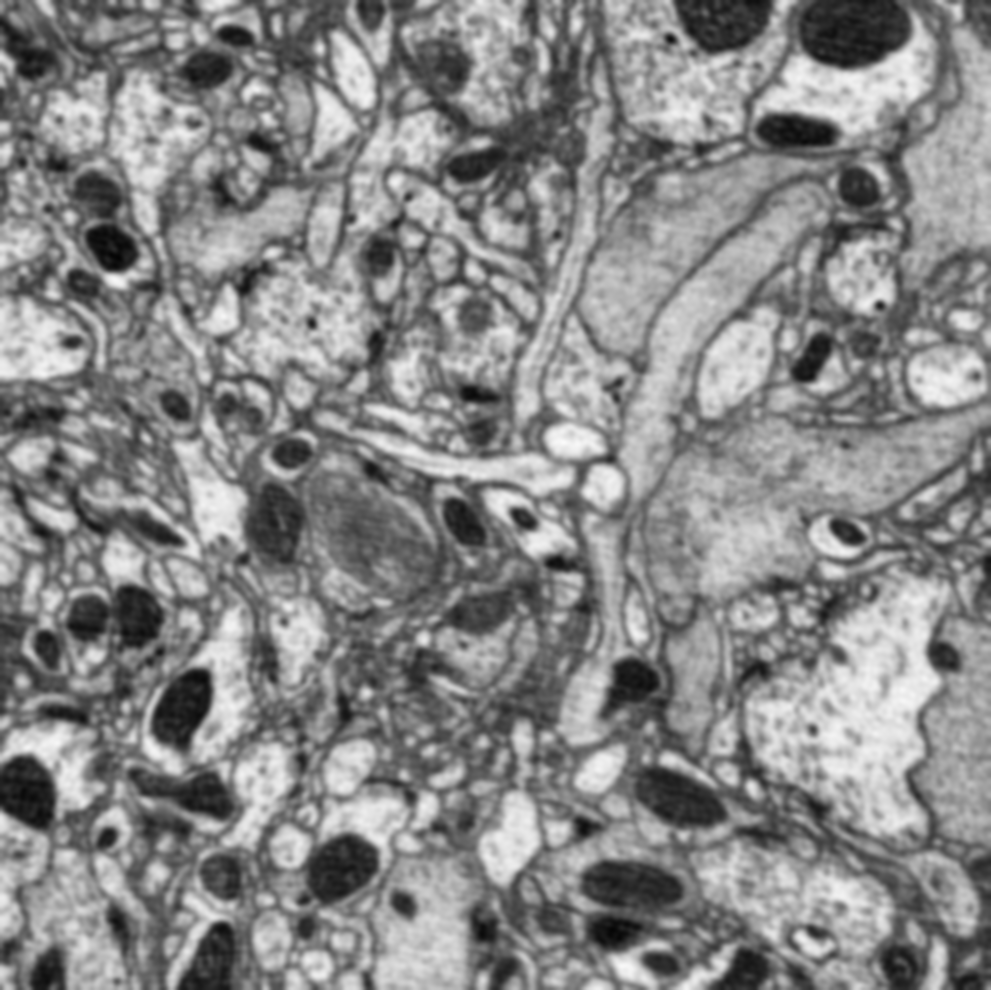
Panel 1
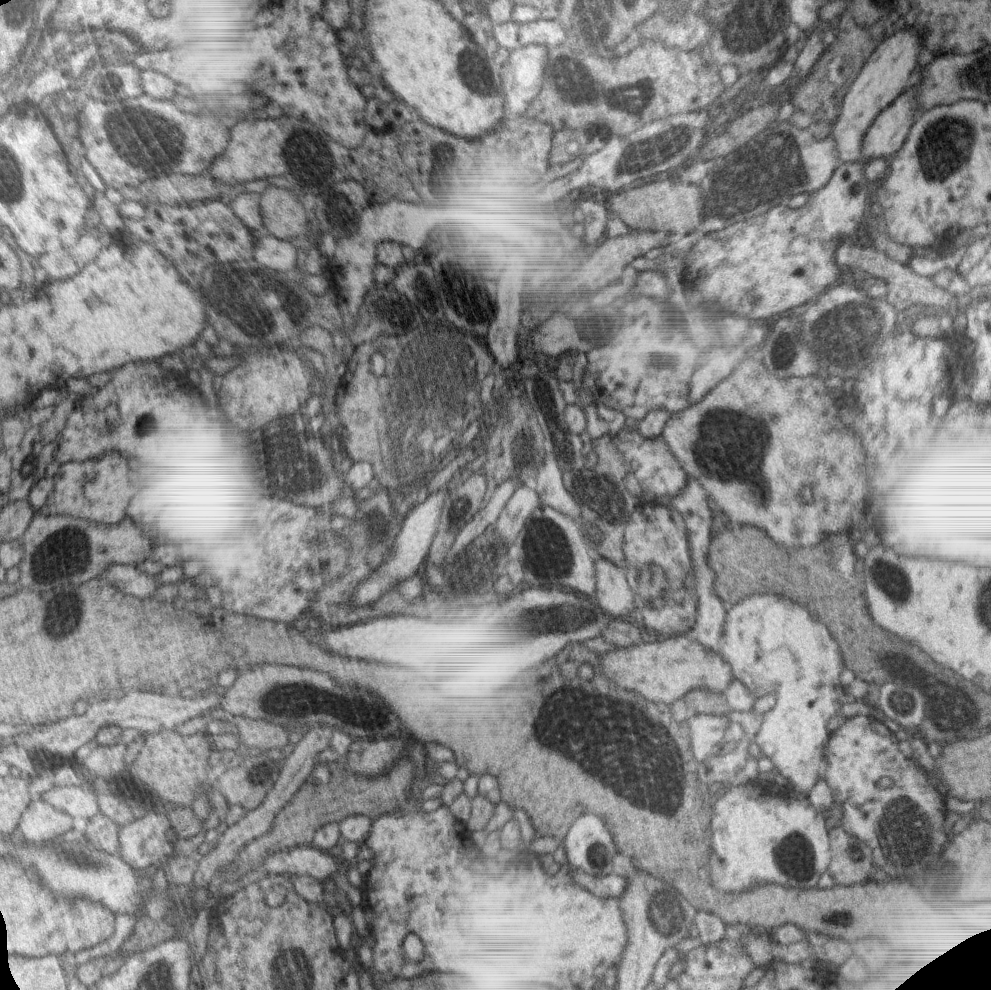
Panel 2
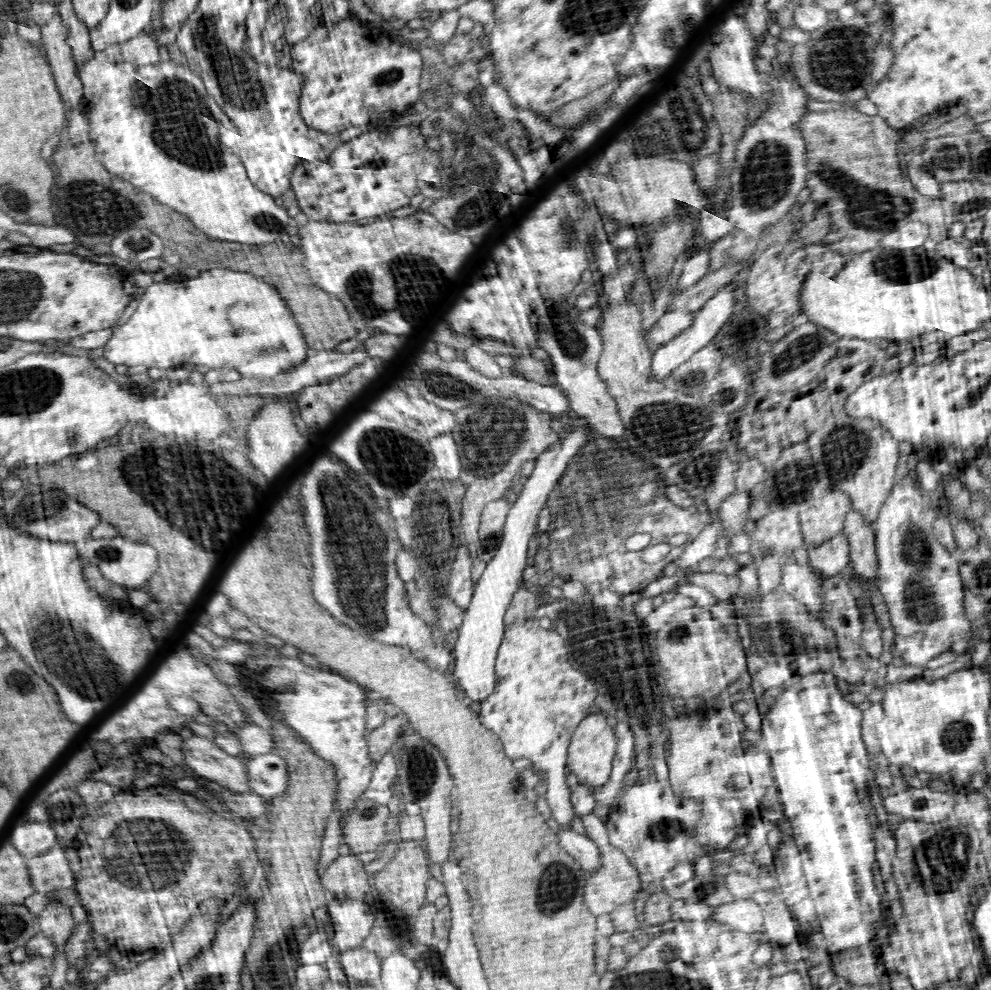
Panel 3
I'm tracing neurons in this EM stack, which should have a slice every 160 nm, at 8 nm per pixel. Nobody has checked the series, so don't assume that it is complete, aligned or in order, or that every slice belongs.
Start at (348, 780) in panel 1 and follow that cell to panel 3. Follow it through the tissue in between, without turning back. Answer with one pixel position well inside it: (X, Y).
(590, 751)

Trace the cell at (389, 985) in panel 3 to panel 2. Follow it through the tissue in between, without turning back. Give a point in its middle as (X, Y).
(74, 802)

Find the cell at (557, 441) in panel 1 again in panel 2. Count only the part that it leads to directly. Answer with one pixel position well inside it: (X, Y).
(614, 595)

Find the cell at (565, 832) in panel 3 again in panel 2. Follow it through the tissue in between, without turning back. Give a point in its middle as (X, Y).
(130, 581)

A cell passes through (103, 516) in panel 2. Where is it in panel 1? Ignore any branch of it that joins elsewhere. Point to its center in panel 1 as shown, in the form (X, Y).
(289, 846)

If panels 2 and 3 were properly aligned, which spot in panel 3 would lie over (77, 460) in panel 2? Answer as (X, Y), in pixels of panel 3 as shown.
(694, 841)

